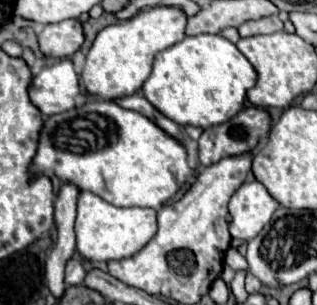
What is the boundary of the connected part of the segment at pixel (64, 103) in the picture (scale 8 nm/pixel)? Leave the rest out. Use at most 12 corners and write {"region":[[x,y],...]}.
{"region":[[69,58],[29,86],[43,116],[75,106],[79,76]]}

